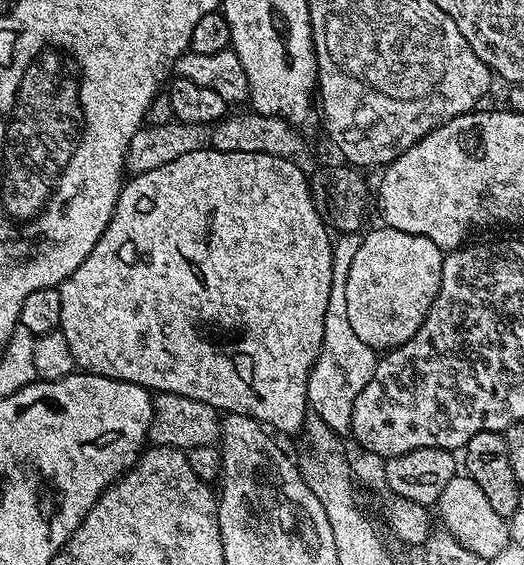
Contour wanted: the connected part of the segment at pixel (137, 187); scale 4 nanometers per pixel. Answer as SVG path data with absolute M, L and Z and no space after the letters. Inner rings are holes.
M204 149L185 153L185 157L177 157L177 161L161 165L161 169L131 175L119 190L113 217L105 233L101 233L97 245L93 245L93 253L89 253L89 257L85 257L85 261L81 261L81 265L77 265L69 278L58 286L61 297L58 330L62 331L69 345L69 353L73 353L76 368L89 375L141 385L152 393L164 391L193 397L193 401L205 401L205 405L220 413L253 417L272 432L295 435L299 431L300 434L309 418L307 382L321 349L333 282L333 239L315 208L308 172L303 172L299 165L294 159L273 157L269 153L229 153Z

